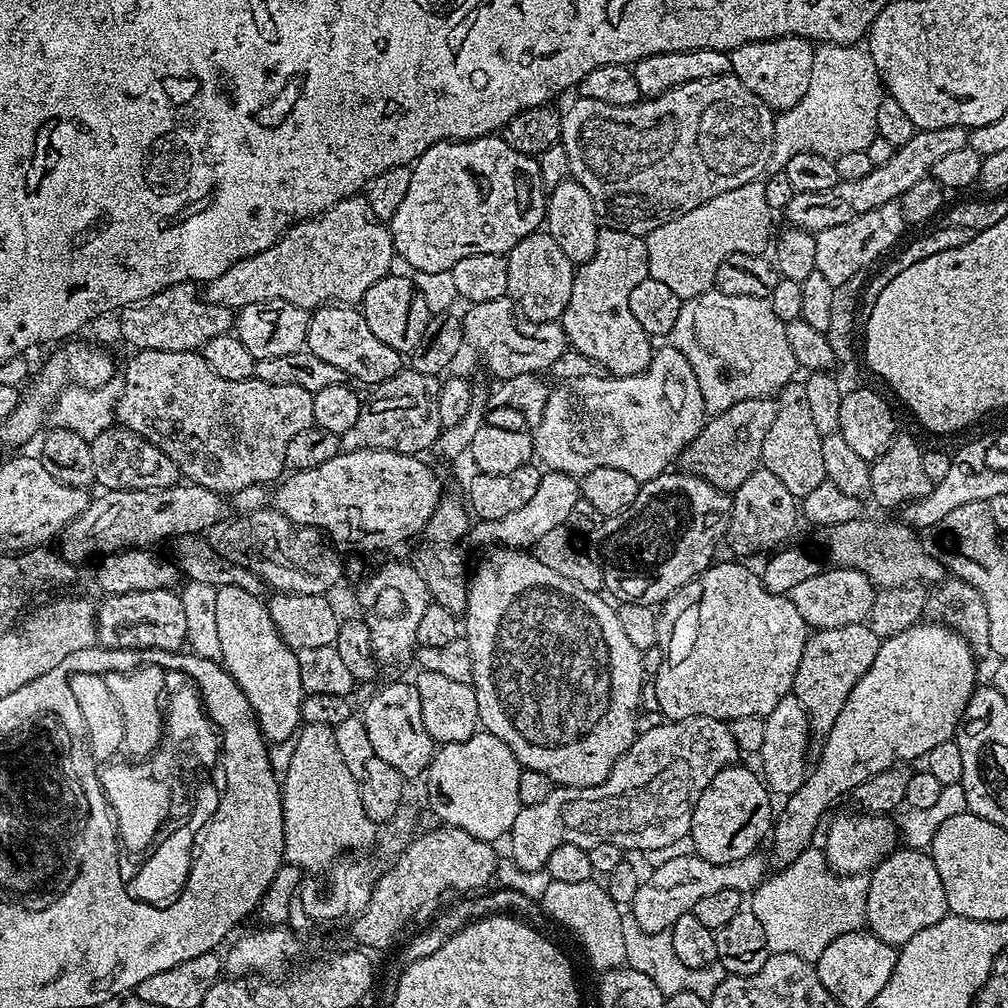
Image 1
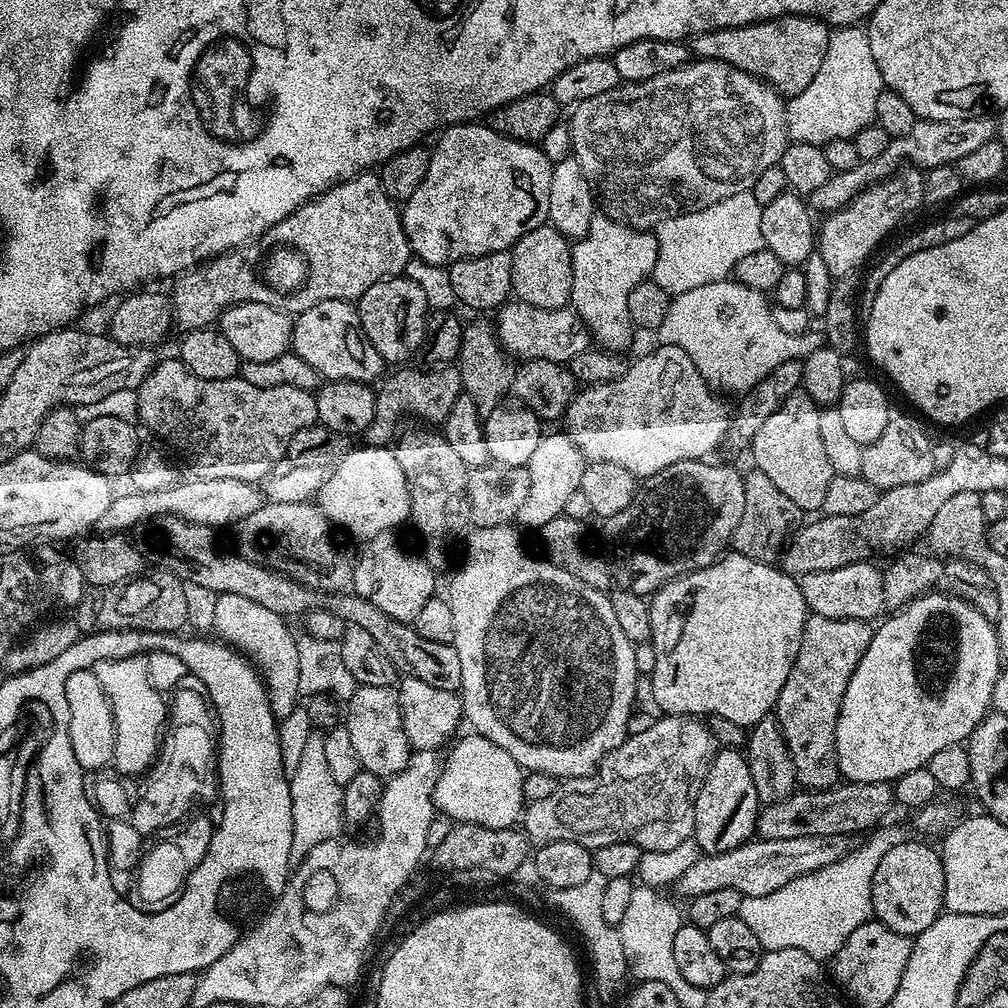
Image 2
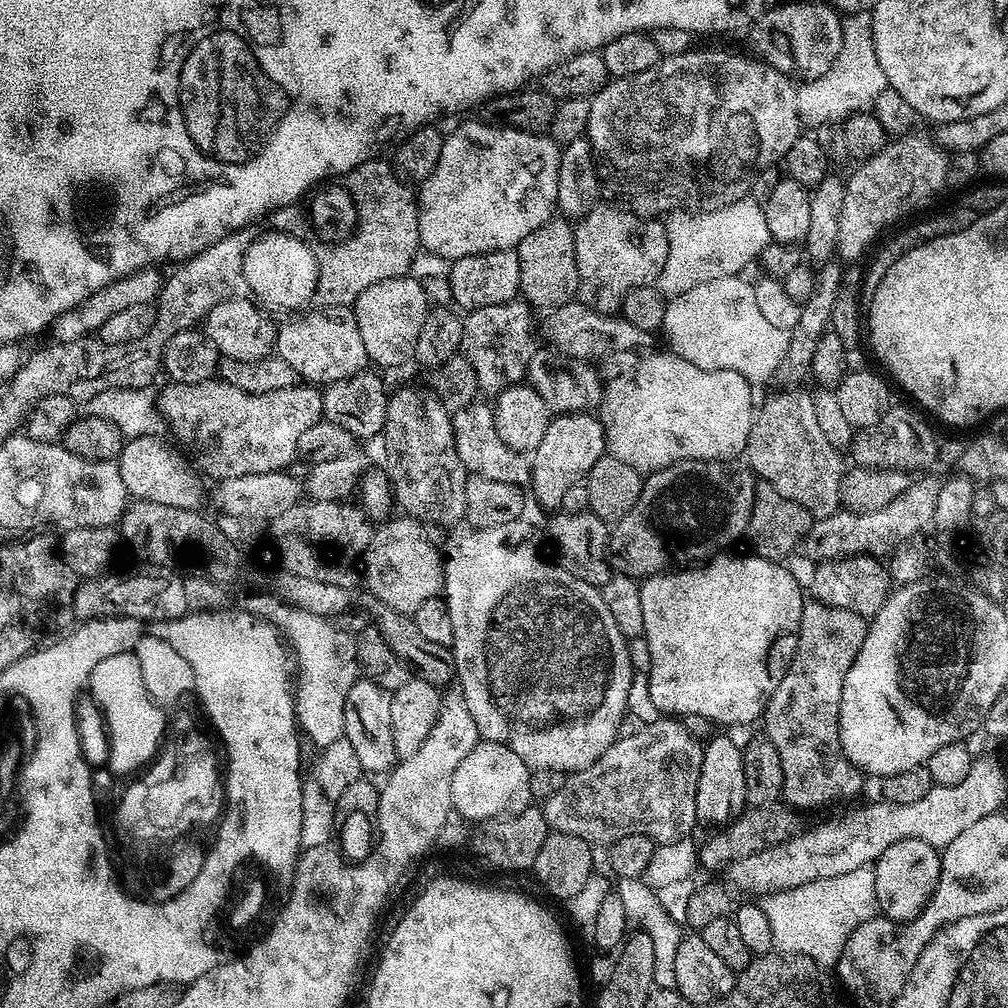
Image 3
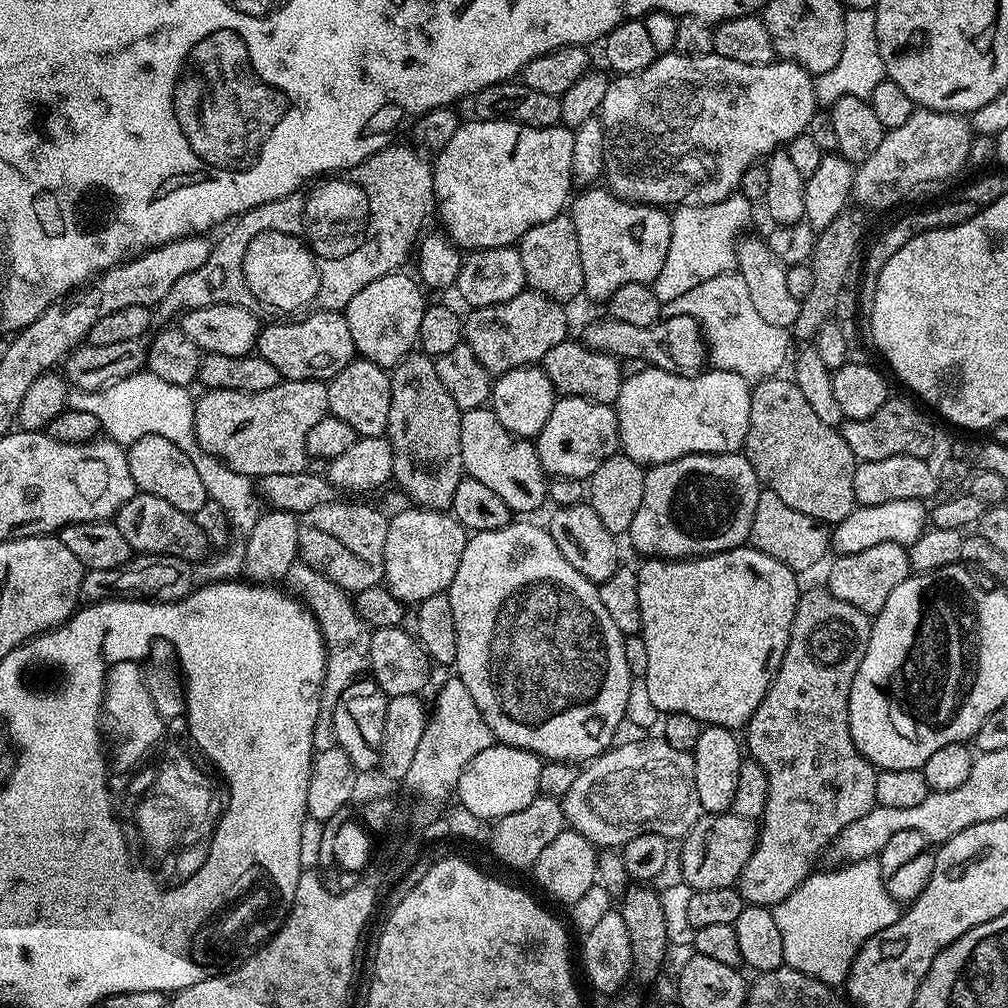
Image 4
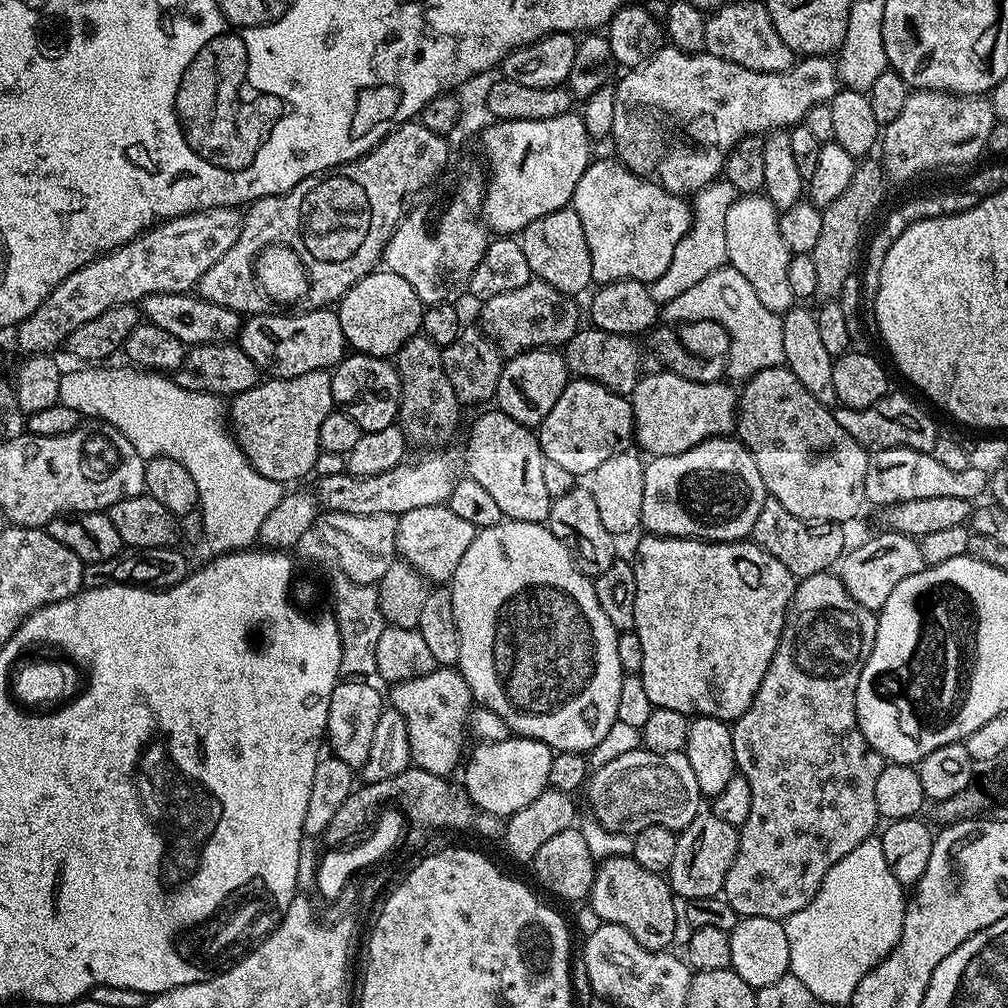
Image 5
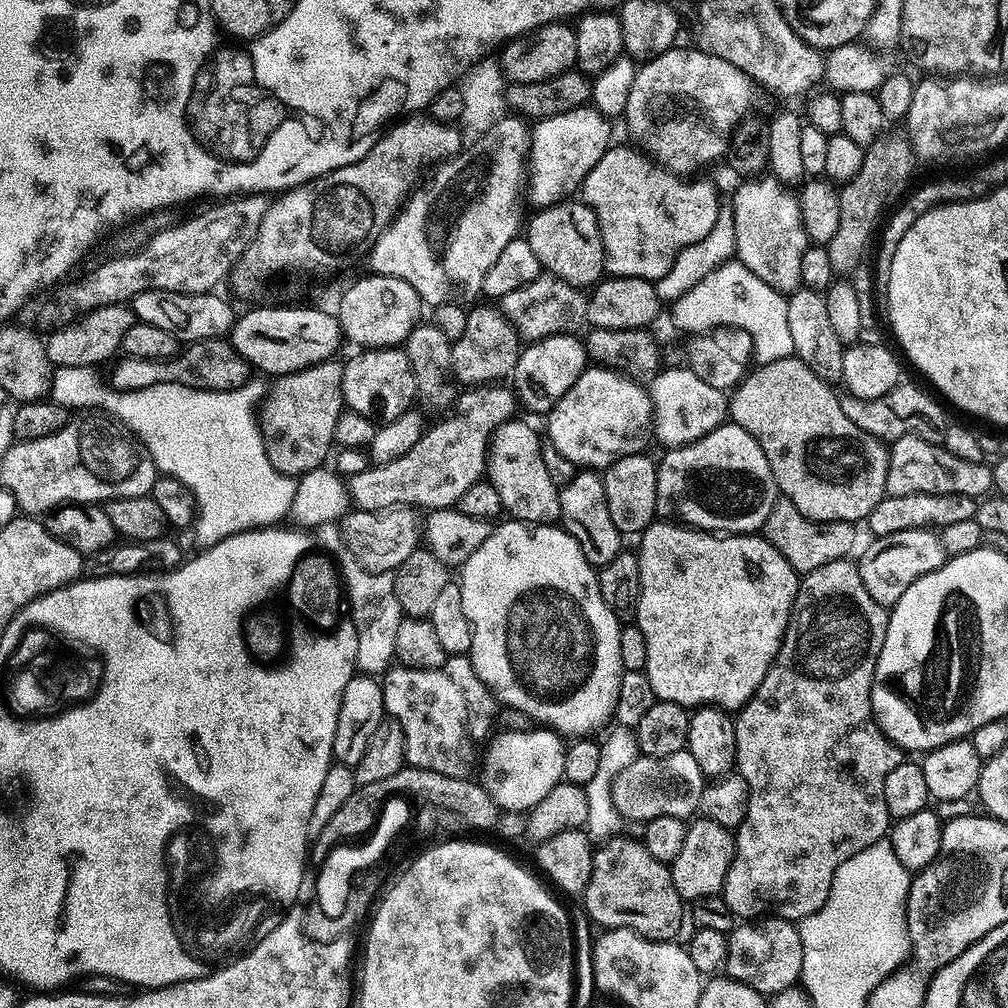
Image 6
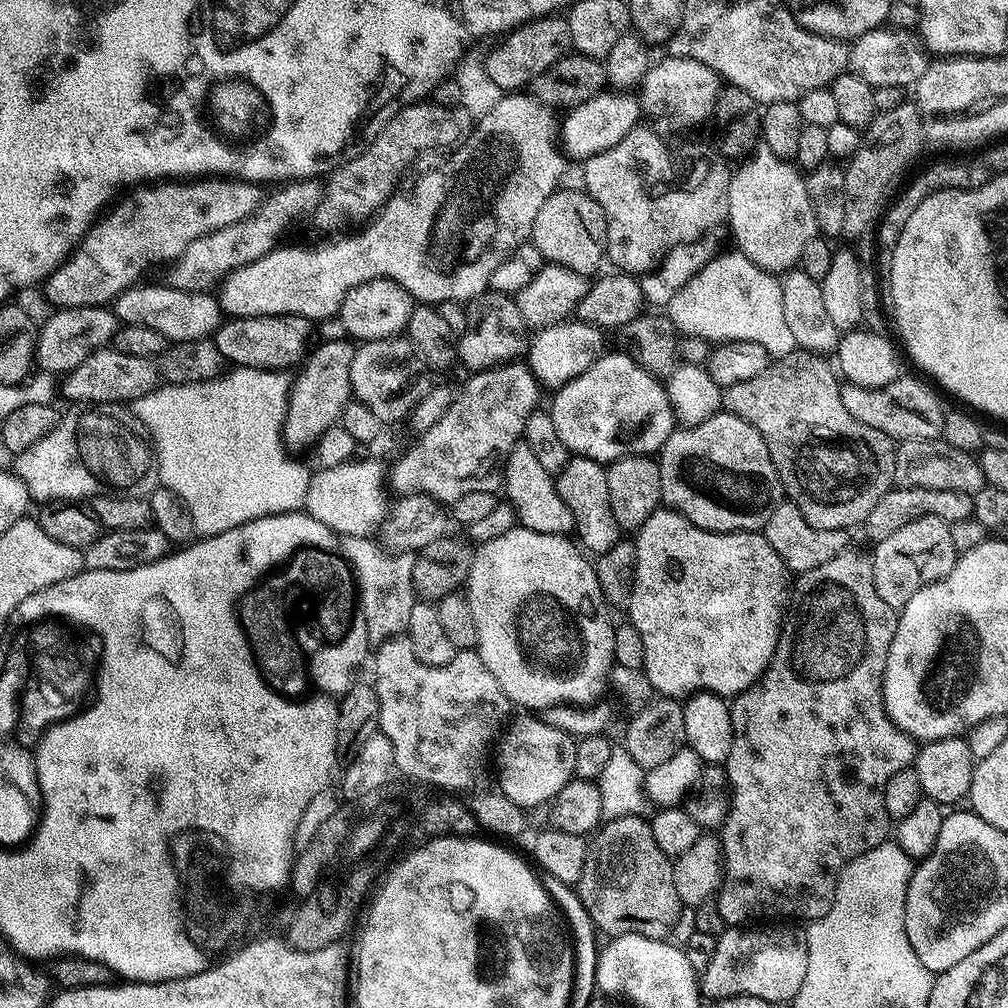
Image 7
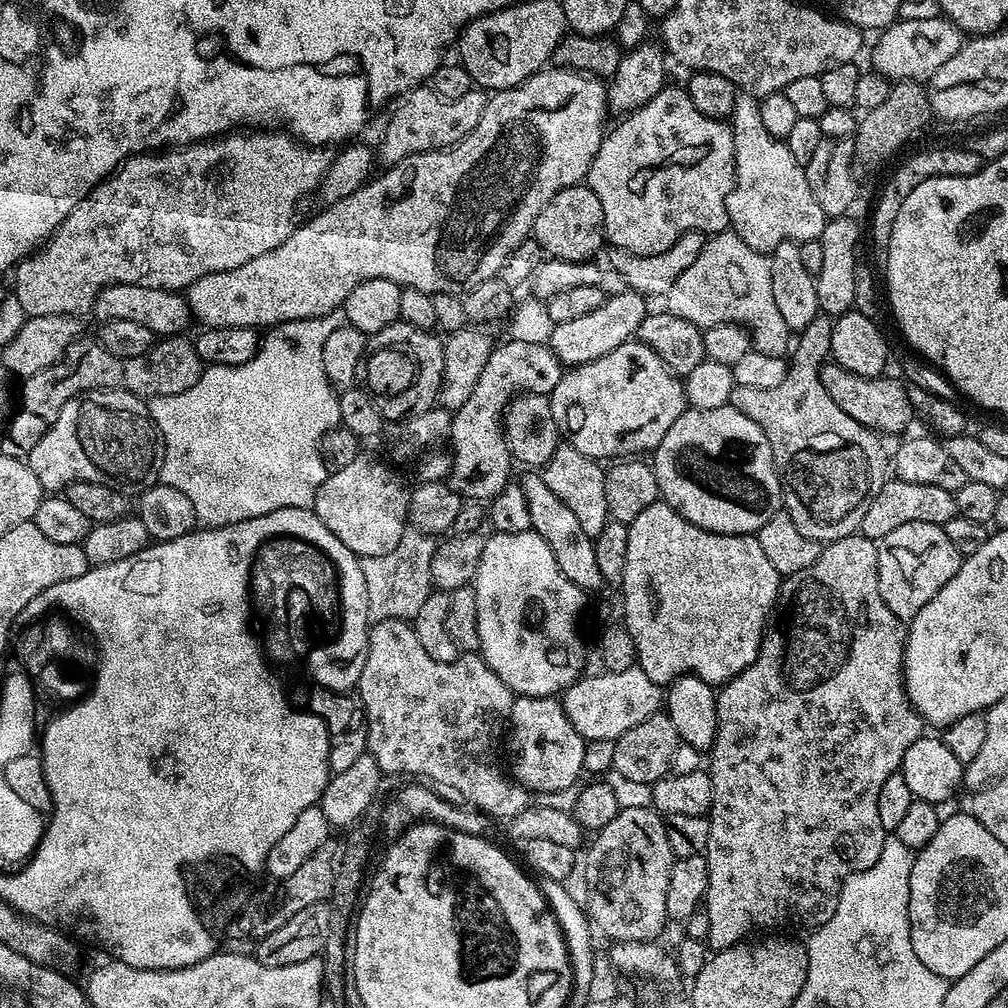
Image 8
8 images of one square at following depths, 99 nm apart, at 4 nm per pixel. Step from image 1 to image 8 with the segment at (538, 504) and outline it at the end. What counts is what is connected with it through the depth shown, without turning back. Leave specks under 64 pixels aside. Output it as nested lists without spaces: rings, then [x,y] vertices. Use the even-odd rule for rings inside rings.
[[[636,338],[618,346],[618,350],[610,350],[610,354],[602,354],[602,358],[594,358],[594,362],[569,367],[550,399],[561,437],[597,462],[651,453],[689,407],[681,377],[672,375],[662,360]]]

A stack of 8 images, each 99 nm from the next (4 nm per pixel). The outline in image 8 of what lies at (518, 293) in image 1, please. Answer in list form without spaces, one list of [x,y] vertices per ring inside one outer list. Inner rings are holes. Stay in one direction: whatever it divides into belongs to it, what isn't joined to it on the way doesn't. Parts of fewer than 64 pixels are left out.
[[[584,182],[558,190],[558,194],[542,206],[532,227],[531,239],[539,242],[545,257],[566,262],[591,261],[595,257],[592,255],[606,244],[602,202],[598,202],[598,194]]]

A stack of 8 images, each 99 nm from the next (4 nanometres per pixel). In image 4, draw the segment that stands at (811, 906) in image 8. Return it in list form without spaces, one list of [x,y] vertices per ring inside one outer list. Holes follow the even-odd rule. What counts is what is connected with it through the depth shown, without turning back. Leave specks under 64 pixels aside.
[[[820,586],[820,588],[812,588],[803,593],[801,595],[800,601],[798,602],[798,606],[796,607],[796,613],[794,614],[794,622],[792,623],[792,629],[790,630],[790,642],[786,646],[786,654],[782,658],[782,662],[780,663],[780,669],[776,672],[776,677],[772,680],[772,685],[768,687],[768,693],[766,694],[766,698],[764,701],[760,703],[758,706],[758,710],[754,710],[754,714],[748,720],[746,725],[746,731],[748,731],[748,744],[746,740],[746,748],[750,751],[751,759],[756,760],[760,763],[760,765],[764,768],[764,773],[768,776],[768,797],[766,798],[766,810],[764,811],[764,815],[762,817],[762,823],[759,825],[760,832],[758,831],[758,835],[756,836],[756,846],[753,848],[752,853],[750,854],[750,858],[748,860],[743,861],[742,867],[740,868],[740,879],[738,881],[738,891],[740,893],[740,897],[745,900],[748,904],[758,904],[761,906],[775,906],[780,904],[782,901],[786,899],[787,896],[790,895],[804,880],[808,879],[810,873],[813,871],[812,863],[816,860],[816,855],[819,854],[820,851],[827,849],[829,845],[831,845],[832,841],[836,839],[836,836],[842,830],[846,830],[846,826],[850,826],[850,822],[858,822],[858,818],[862,818],[869,812],[870,809],[877,807],[876,802],[876,774],[878,769],[874,765],[870,763],[863,756],[862,753],[854,746],[854,738],[850,734],[850,722],[848,721],[848,707],[850,706],[850,686],[854,682],[854,674],[858,674],[858,666],[862,662],[862,658],[866,654],[866,646],[868,645],[868,639],[870,638],[870,634],[872,633],[872,620],[866,613],[862,610],[858,610],[858,606],[850,606],[850,602],[842,602],[842,598],[834,598],[834,594],[830,594],[828,592],[827,587]]]

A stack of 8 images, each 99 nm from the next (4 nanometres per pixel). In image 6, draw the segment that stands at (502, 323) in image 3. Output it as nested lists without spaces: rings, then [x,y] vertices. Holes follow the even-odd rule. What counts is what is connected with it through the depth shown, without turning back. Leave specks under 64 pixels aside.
[[[547,274],[534,278],[534,282],[526,282],[526,286],[518,286],[518,290],[510,290],[510,294],[498,300],[500,311],[524,342],[579,333],[579,328],[586,324],[587,305],[588,297],[581,289],[570,286],[570,282],[562,278]]]

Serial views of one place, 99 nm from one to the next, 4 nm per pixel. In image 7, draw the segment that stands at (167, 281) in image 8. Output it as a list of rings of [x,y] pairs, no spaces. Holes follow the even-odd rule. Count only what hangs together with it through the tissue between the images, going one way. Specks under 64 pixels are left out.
[[[168,178],[163,182],[148,182],[133,187],[125,200],[117,199],[80,237],[79,244],[72,249],[68,259],[43,281],[42,289],[57,309],[111,305],[120,293],[141,283],[151,268],[176,262],[195,240],[247,219],[262,203],[260,188],[259,183],[241,178]]]

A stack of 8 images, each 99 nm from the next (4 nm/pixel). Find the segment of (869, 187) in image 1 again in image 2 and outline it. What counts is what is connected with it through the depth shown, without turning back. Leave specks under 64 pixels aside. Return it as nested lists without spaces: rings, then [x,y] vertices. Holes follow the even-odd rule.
[[[988,114],[961,120],[922,120],[918,118],[905,137],[889,139],[886,150],[882,150],[878,158],[861,160],[858,166],[854,166],[854,170],[833,172],[831,178],[822,187],[808,195],[807,203],[820,214],[837,212],[840,208],[847,206],[869,184],[888,180],[905,166],[927,170],[947,164],[959,165],[960,160],[966,158],[966,154],[974,154],[974,150],[986,146],[986,142],[997,139],[996,125],[997,121]]]

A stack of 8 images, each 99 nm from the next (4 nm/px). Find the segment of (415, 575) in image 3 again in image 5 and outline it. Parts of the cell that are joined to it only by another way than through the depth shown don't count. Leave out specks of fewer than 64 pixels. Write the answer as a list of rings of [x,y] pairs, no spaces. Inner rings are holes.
[[[444,504],[418,506],[418,510],[410,510],[398,517],[396,551],[404,562],[416,568],[427,581],[448,582],[454,570],[458,570],[458,562],[462,562],[466,546],[474,542],[477,531],[477,528],[470,526],[470,522],[458,518],[458,514]]]

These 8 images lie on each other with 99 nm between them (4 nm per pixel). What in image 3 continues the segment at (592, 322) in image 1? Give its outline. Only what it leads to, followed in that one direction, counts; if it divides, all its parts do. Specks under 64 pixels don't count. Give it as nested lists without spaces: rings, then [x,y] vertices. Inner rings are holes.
[[[597,206],[575,225],[574,231],[580,279],[578,296],[586,307],[595,308],[597,312],[605,314],[619,313],[630,290],[647,284],[655,285],[659,281],[668,253],[668,230],[659,219],[636,216],[633,212],[625,212],[619,206]]]

